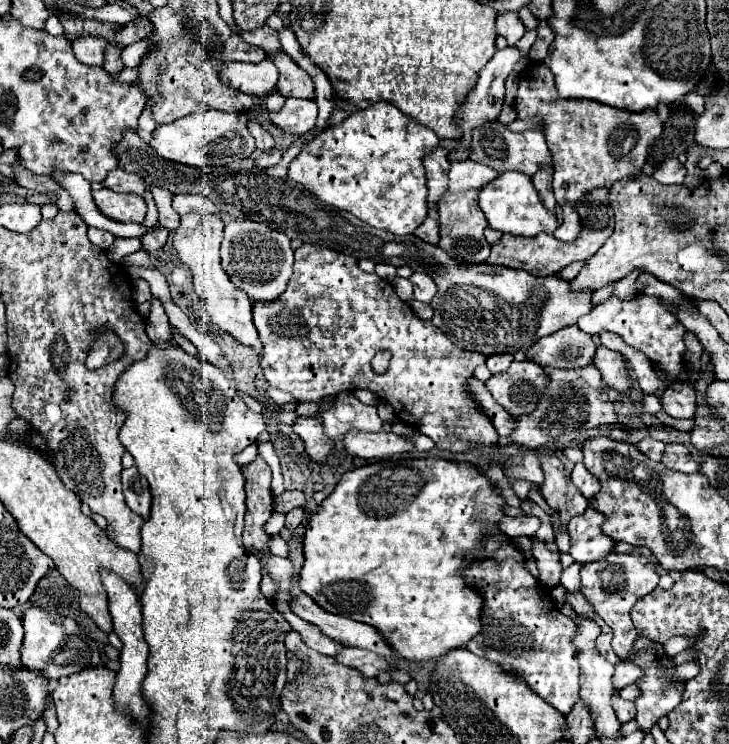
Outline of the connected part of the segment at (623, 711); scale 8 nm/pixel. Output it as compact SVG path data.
M612 696L612 710L614 710L616 718L618 718L622 724L624 724L624 722L630 722L630 720L634 720L634 716L636 716L634 702L622 700L620 696Z

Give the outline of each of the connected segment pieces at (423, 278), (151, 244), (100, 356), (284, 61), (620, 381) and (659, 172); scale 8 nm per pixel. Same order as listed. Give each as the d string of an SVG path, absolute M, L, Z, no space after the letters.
M414 272L408 280L410 280L412 286L414 286L414 300L428 304L428 302L434 298L434 294L436 294L436 284L434 284L434 280L432 280L428 274L424 274L424 272Z
M158 226L156 230L152 228L152 230L148 230L148 234L144 234L144 238L142 238L142 246L144 246L148 252L156 254L160 248L164 248L166 238L168 238L168 230L164 230L162 226Z
M100 328L94 332L94 336L96 338L86 356L86 366L90 370L112 364L124 354L124 342L110 328Z
M282 50L268 54L268 58L276 64L280 78L278 78L278 90L286 98L316 98L314 96L314 82L312 78Z
M598 346L594 366L600 370L602 380L608 386L612 386L614 390L624 394L630 388L630 376L628 376L628 368L626 368L626 362L624 362L622 354L618 354L614 350L608 350L604 346Z
M676 158L662 162L652 174L652 178L658 180L660 184L680 184L684 182L684 176L686 176L686 168Z

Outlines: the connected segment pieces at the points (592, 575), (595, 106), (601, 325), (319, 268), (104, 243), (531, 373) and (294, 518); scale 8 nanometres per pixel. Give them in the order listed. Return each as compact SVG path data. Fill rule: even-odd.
M608 554L608 558L600 558L596 562L584 564L580 570L580 592L592 602L596 614L612 628L614 632L614 652L620 660L628 660L634 650L634 640L638 632L630 620L630 608L642 596L646 596L652 588L658 586L658 572L654 562L648 556L632 556L632 554Z
M542 62L528 64L528 68L520 74L514 108L518 112L518 118L542 116L546 120L544 134L546 134L548 148L552 152L552 162L554 162L554 184L552 184L552 188L554 188L558 204L564 210L564 222L552 234L560 242L572 242L576 238L576 234L580 232L580 218L574 210L574 204L598 186L612 186L616 180L638 176L642 172L644 162L646 162L650 144L662 134L662 122L658 120L658 114L654 110L644 110L644 112L636 114L636 112L618 110L618 108L600 104L596 100L578 100L578 98L564 98L564 100L560 98L560 100L554 102L554 76L552 76L552 72L546 70L546 66Z
M636 296L632 302L624 302L618 298L608 298L606 302L598 304L594 310L590 310L584 318L580 318L580 322L576 322L578 328L590 336L598 334L600 330L610 330L622 336L622 340L644 352L650 360L658 362L666 372L670 372L672 376L680 376L680 372L684 370L684 332L686 328L676 320L674 312L668 310L664 304L660 304L658 298L654 296Z
M302 244L294 252L294 272L284 294L272 302L254 302L252 314L254 326L264 342L264 356L260 360L264 378L268 384L292 394L298 402L316 402L326 396L364 388L388 402L406 426L432 438L440 450L458 454L476 446L498 444L492 420L466 394L466 382L474 376L474 368L486 362L486 356L454 346L430 320L420 320L412 308L396 296L388 280L360 272L356 258L318 244ZM378 350L392 352L392 360L384 374L376 374L370 366Z
M88 228L88 240L94 246L106 250L106 248L110 248L110 242L114 242L114 236L110 232L104 232L104 230L98 230L98 228Z
M512 362L508 372L494 374L486 382L494 400L502 404L512 416L532 414L540 398L540 390L548 386L548 374L534 362Z
M294 508L294 510L290 510L290 512L286 514L286 522L284 522L284 526L290 528L290 530L294 530L294 528L300 526L302 518L304 518L304 508Z

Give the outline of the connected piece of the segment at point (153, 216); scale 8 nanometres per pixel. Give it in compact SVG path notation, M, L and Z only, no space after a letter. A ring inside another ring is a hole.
M146 189L143 197L147 203L147 213L142 225L145 227L152 227L158 223L158 211L149 189Z

